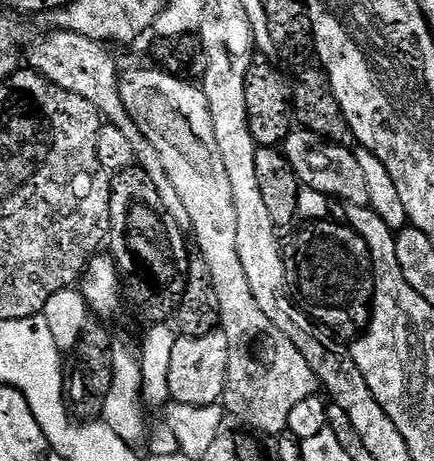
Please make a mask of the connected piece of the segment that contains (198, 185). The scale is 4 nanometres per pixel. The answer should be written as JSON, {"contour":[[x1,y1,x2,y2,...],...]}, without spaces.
{"contour":[[160,67,141,68,138,72,129,72,120,77,121,103,125,105,128,119,137,123,137,128,149,139,151,147,157,151,189,220,193,223,193,232,197,235,197,244,201,247,200,259,207,262,211,270,211,278,215,282,215,294,219,294,219,310,221,311,220,329,227,334,229,348,229,369,226,372,225,393,223,405,230,417,250,424,257,432,266,432,274,438,280,437,288,429,289,415,303,398,318,395,319,381,311,370,307,358,299,354,295,342,287,338,263,310,259,310,259,302,251,292,251,282,244,273,243,262,239,260,239,250,236,242,235,202,231,178,227,176,227,166,223,166,223,158,219,154,219,146,213,133,213,119,209,103,196,83,180,80,179,77,162,70]]}

